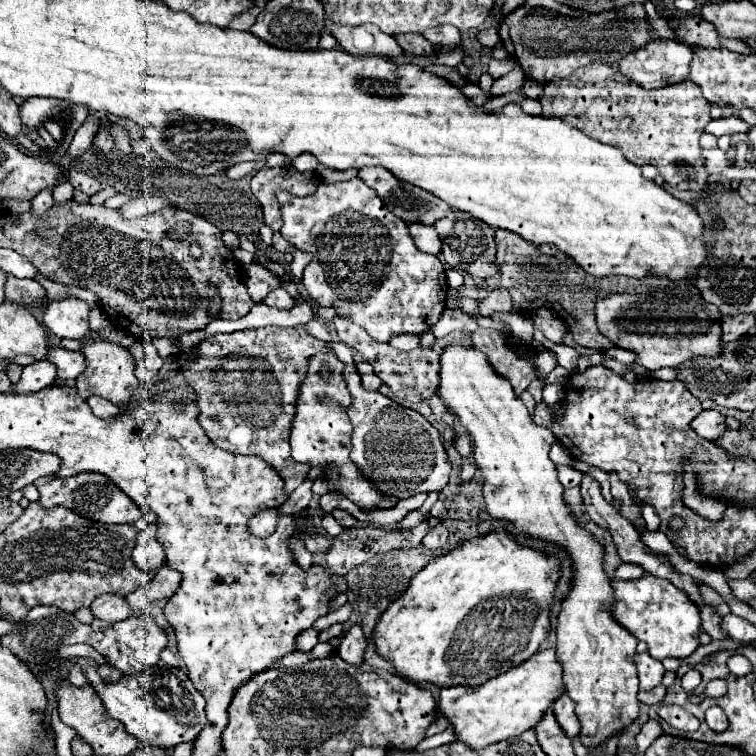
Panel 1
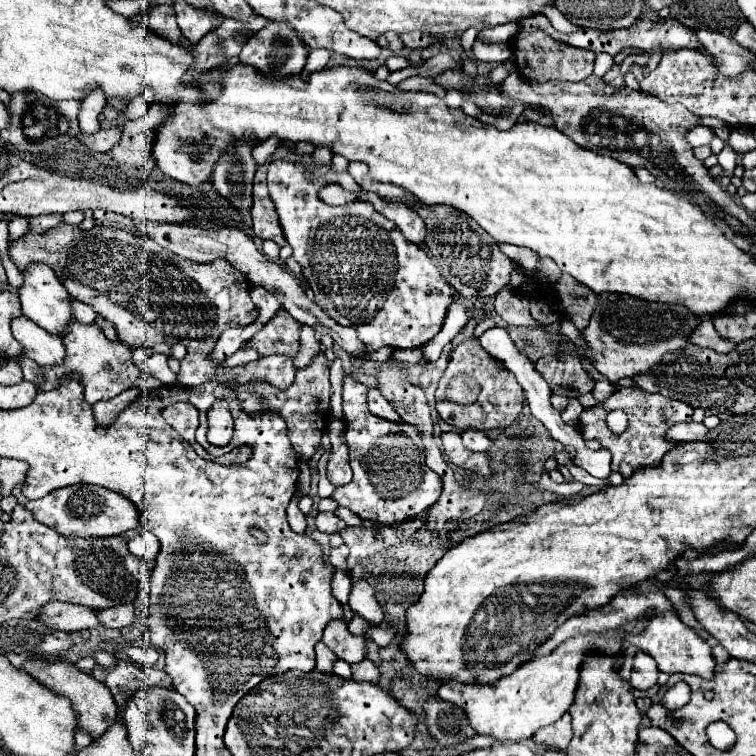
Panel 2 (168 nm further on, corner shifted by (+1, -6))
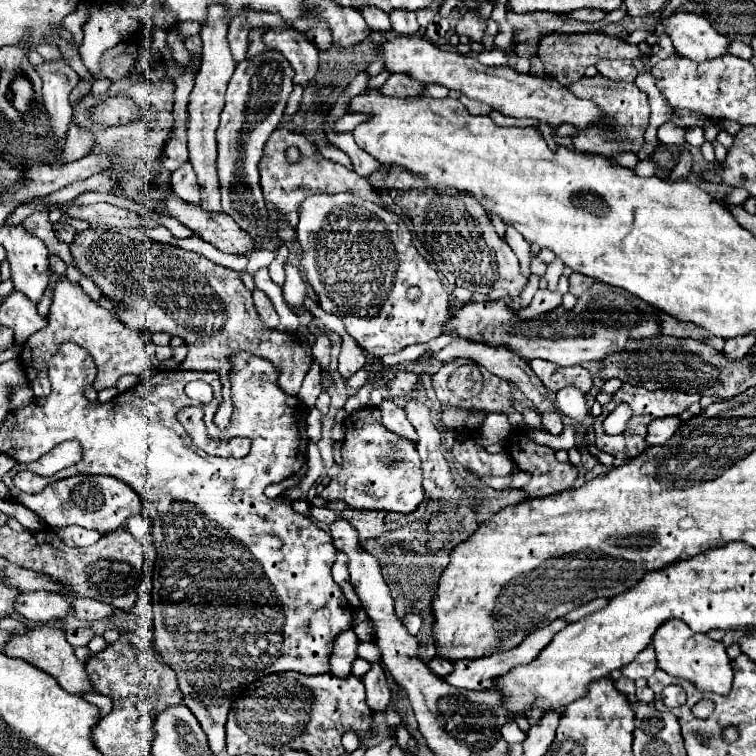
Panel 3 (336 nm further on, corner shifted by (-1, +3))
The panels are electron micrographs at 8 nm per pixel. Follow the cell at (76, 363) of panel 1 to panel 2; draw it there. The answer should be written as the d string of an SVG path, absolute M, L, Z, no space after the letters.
M26 316L12 320L12 334L24 346L24 354L40 366L58 366L66 358L66 348L60 336L48 334Z

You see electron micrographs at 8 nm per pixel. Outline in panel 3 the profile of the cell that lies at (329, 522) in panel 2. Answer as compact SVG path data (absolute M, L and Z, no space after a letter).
M310 507L310 515L314 521L320 521L324 525L330 525L336 519L336 511L332 511L328 507Z

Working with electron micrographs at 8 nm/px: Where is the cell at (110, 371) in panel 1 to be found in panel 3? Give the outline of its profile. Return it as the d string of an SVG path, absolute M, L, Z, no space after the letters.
M52 269L50 273L50 287L52 287L52 305L48 313L48 325L40 331L28 337L28 341L22 347L22 369L28 377L28 383L34 391L34 397L46 397L50 393L50 379L46 363L50 357L58 351L58 347L66 341L74 341L82 345L92 357L98 367L98 377L94 379L94 389L106 389L114 387L118 377L130 373L130 375L142 375L150 369L154 369L148 353L144 351L144 341L138 331L128 329L124 323L120 323L108 309L94 303L78 283L70 283L66 277L60 277Z

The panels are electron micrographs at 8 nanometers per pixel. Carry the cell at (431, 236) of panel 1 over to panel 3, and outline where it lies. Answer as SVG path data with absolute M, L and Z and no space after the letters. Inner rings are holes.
M278 127L272 137L266 141L266 147L264 147L264 157L260 159L260 165L258 165L258 171L260 171L260 185L262 185L262 191L264 191L264 199L266 199L266 207L270 211L270 221L272 223L280 223L280 215L278 213L284 213L284 219L296 227L298 225L298 207L300 207L300 201L304 201L304 191L306 193L328 193L328 195L334 195L334 193L352 193L360 199L368 199L372 203L382 203L382 195L378 191L374 191L366 179L362 177L356 177L354 171L348 171L346 167L334 163L334 161L328 161L324 159L316 145L310 143L304 135L300 133L294 133L286 127ZM288 147L298 147L300 153L304 153L304 157L300 157L300 161L296 165L288 163L286 159L286 149Z

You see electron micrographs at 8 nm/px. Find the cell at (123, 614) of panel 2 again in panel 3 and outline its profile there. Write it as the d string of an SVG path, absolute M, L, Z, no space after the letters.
M74 599L72 601L72 611L74 617L80 621L96 621L96 619L104 619L106 615L110 615L112 607L104 605L100 601L92 601L92 599Z

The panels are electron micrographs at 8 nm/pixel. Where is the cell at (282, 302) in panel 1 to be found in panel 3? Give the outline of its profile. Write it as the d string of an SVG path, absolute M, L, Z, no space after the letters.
M86 229L78 233L70 249L78 269L100 287L102 295L120 303L118 317L122 319L122 323L126 323L130 329L166 331L170 335L184 337L188 347L188 357L182 363L184 371L216 371L220 377L224 377L230 373L230 353L252 351L254 355L272 361L280 369L278 383L286 393L296 395L300 391L302 379L312 363L308 353L302 349L302 339L298 335L264 329L264 325L260 325L256 317L256 307L252 303L252 293L244 287L240 273L228 267L220 267L198 253L190 253L164 243L134 241L122 233L112 233L104 229Z

